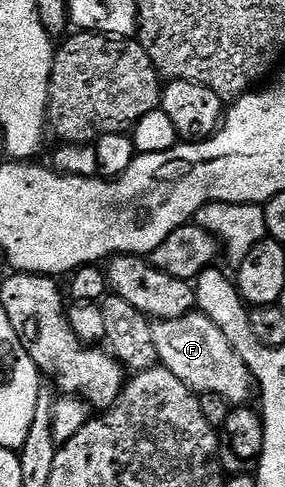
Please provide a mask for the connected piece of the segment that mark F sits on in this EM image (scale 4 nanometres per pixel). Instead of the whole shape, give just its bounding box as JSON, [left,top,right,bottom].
[151,312,254,404]

